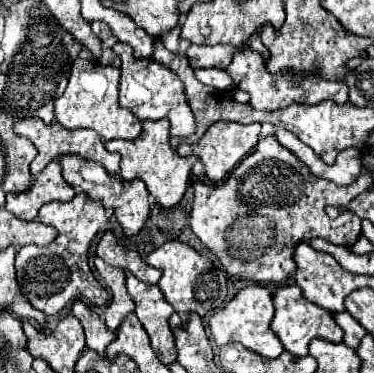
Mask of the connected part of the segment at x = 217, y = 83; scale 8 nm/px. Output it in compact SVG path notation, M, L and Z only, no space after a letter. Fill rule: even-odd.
M195 69L195 77L205 83L205 85L211 85L215 89L229 89L233 85L233 79L229 79L229 73L225 69Z

